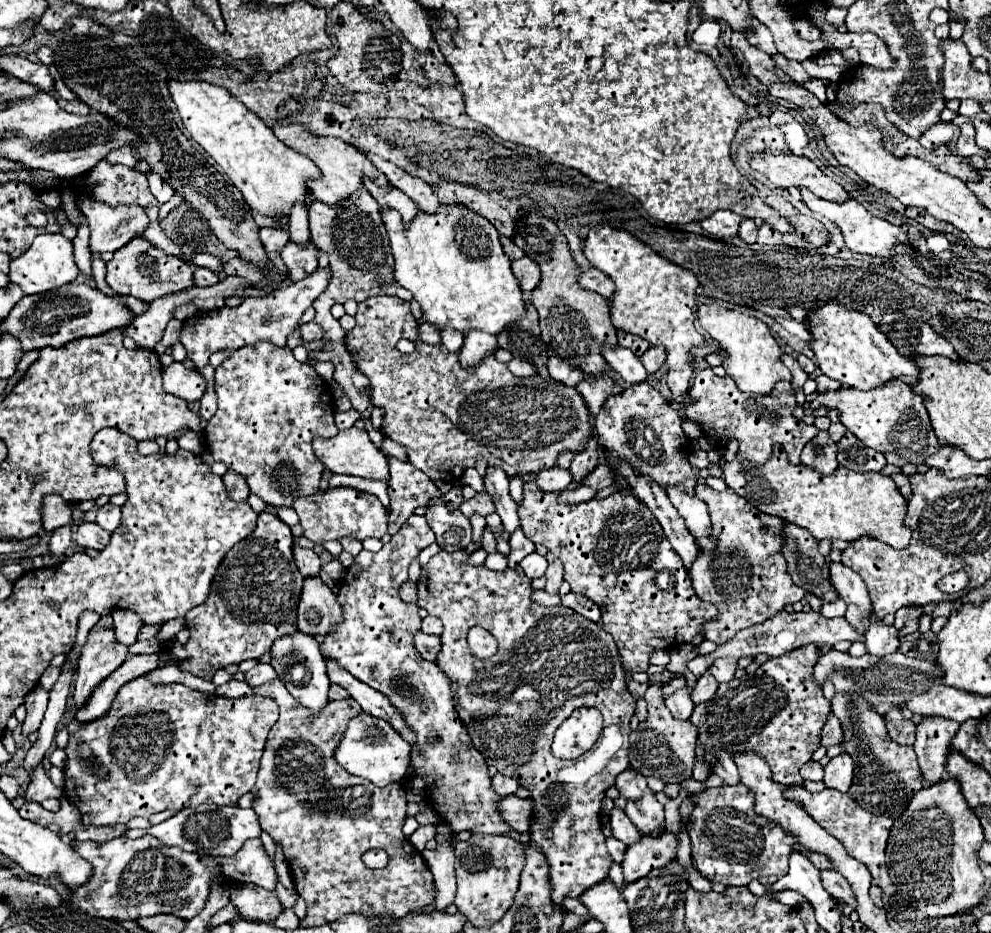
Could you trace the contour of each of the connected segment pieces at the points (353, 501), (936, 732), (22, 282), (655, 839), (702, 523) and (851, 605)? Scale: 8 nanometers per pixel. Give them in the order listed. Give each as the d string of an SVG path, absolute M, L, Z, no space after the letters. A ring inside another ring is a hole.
M329 488L317 496L317 500L297 500L293 504L299 524L303 528L303 536L315 544L325 544L327 540L341 540L345 536L355 540L365 538L381 538L387 534L387 510L383 504L367 492L357 492L353 488Z
M927 716L921 724L917 724L917 738L913 748L927 786L933 786L943 780L949 744L957 728L957 722L945 720L941 716Z
M39 234L31 248L9 264L9 280L17 284L23 294L41 294L61 288L77 278L77 266L73 264L73 242L61 234Z
M663 830L659 836L643 836L625 852L623 874L625 882L635 882L649 874L653 868L667 866L677 854L677 834Z
M667 488L667 496L671 504L677 508L677 512L683 516L691 536L695 538L701 552L713 552L717 548L717 540L711 534L711 520L707 514L705 502L699 498L685 496L681 488Z
M831 562L831 582L847 604L845 620L859 634L865 634L869 628L869 622L871 622L871 614L873 614L865 582L851 568L847 568L843 564L833 564L833 562Z

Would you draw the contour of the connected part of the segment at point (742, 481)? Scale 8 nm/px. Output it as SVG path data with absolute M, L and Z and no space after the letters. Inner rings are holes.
M779 444L773 448L773 456L757 466L757 468L745 468L745 464L737 464L737 458L729 464L723 466L723 478L733 488L739 496L743 496L749 504L757 506L761 512L779 516L785 522L791 522L795 526L801 526L811 532L811 536L821 542L821 540L859 540L863 536L877 538L893 548L905 548L911 540L911 528L905 526L905 510L907 502L893 484L889 476L883 476L879 472L853 472L845 468L837 468L831 476L819 476L819 472L813 472L811 468L805 468L803 464L793 466L787 460L787 454Z

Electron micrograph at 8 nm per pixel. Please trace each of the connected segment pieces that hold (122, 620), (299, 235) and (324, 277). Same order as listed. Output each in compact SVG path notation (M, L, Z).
M115 610L111 615L115 622L115 640L131 646L137 640L137 632L144 625L143 622L137 620L137 614L129 610Z
M297 204L293 206L293 212L289 214L289 224L287 224L287 230L291 234L291 242L295 244L311 244L311 238L309 238L309 224L307 224L307 208L303 204Z
M329 268L317 270L313 272L313 276L307 276L305 280L291 284L283 290L275 290L269 296L243 298L243 302L235 308L225 306L219 310L195 312L189 320L183 322L183 330L181 330L181 344L187 350L187 358L193 362L197 370L201 370L209 364L209 356L217 350L225 350L225 348L237 350L237 348L255 344L259 340L265 340L277 348L283 348L287 344L287 338L299 326L303 312L325 290L325 284L329 284Z

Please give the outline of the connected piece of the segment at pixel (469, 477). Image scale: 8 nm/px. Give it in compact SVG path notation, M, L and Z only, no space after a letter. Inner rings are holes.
M467 468L465 470L465 474L461 476L461 480L459 480L461 484L467 484L467 486L471 486L475 492L485 492L485 484L483 484L483 478L477 474L477 470L475 468Z

